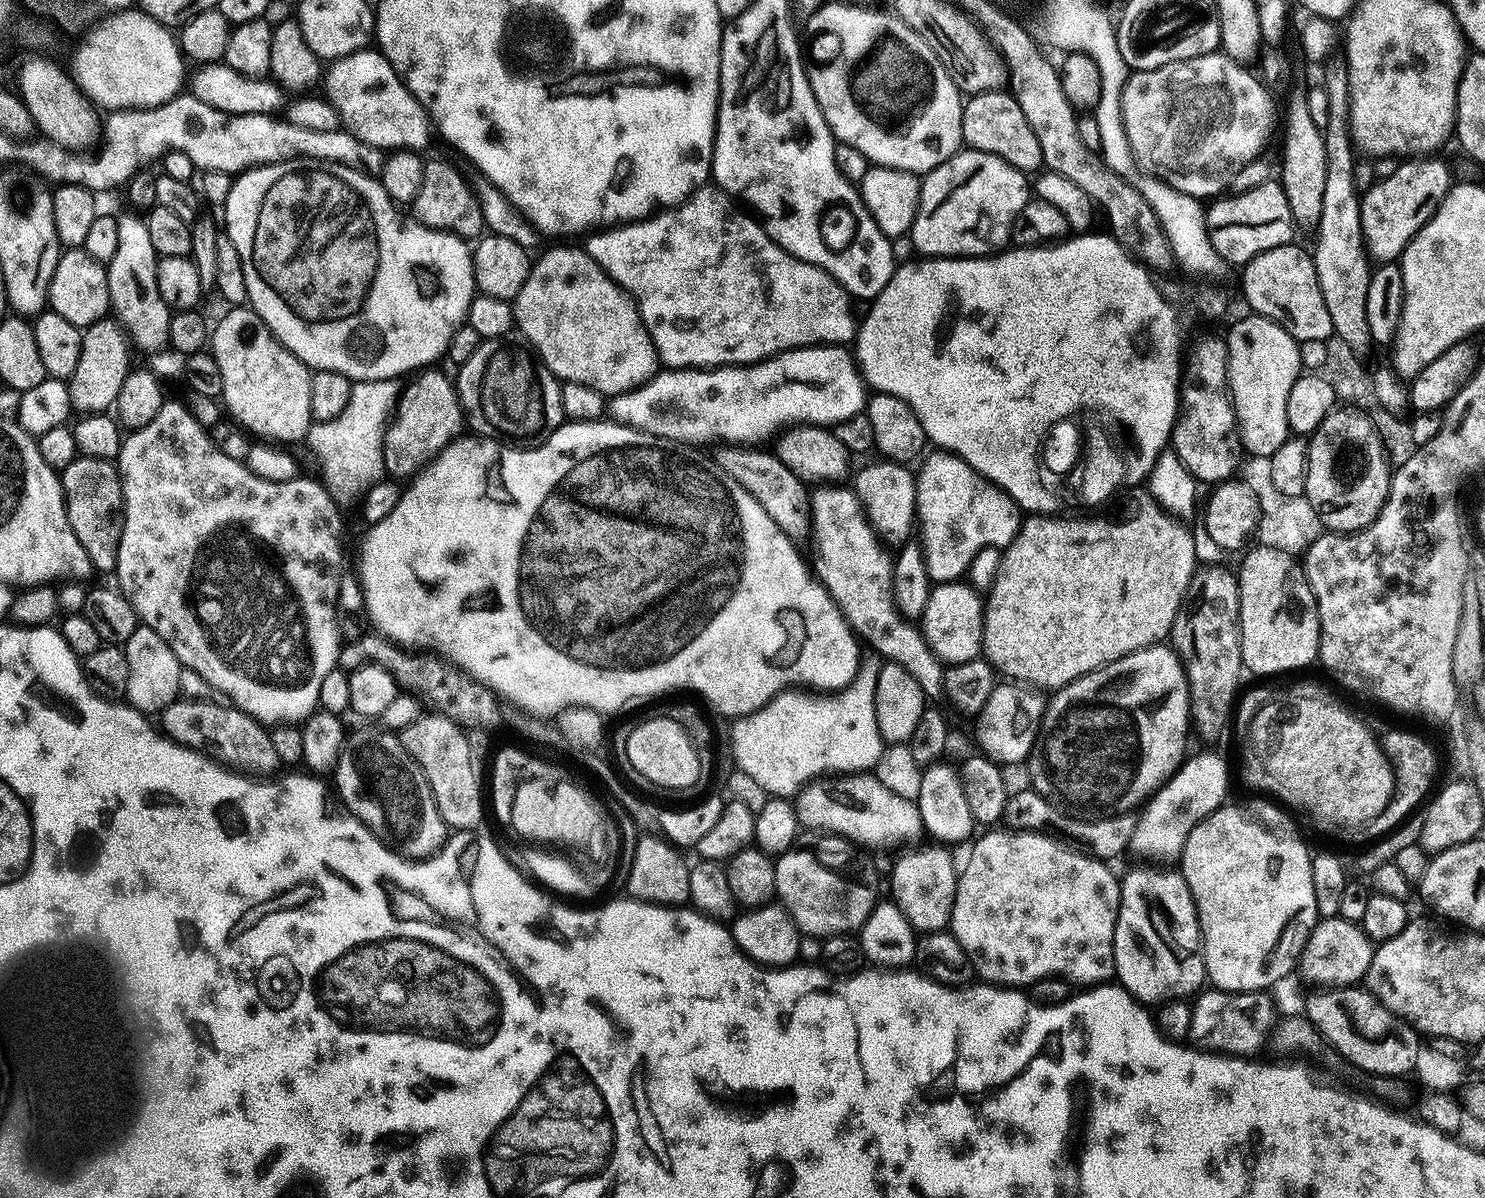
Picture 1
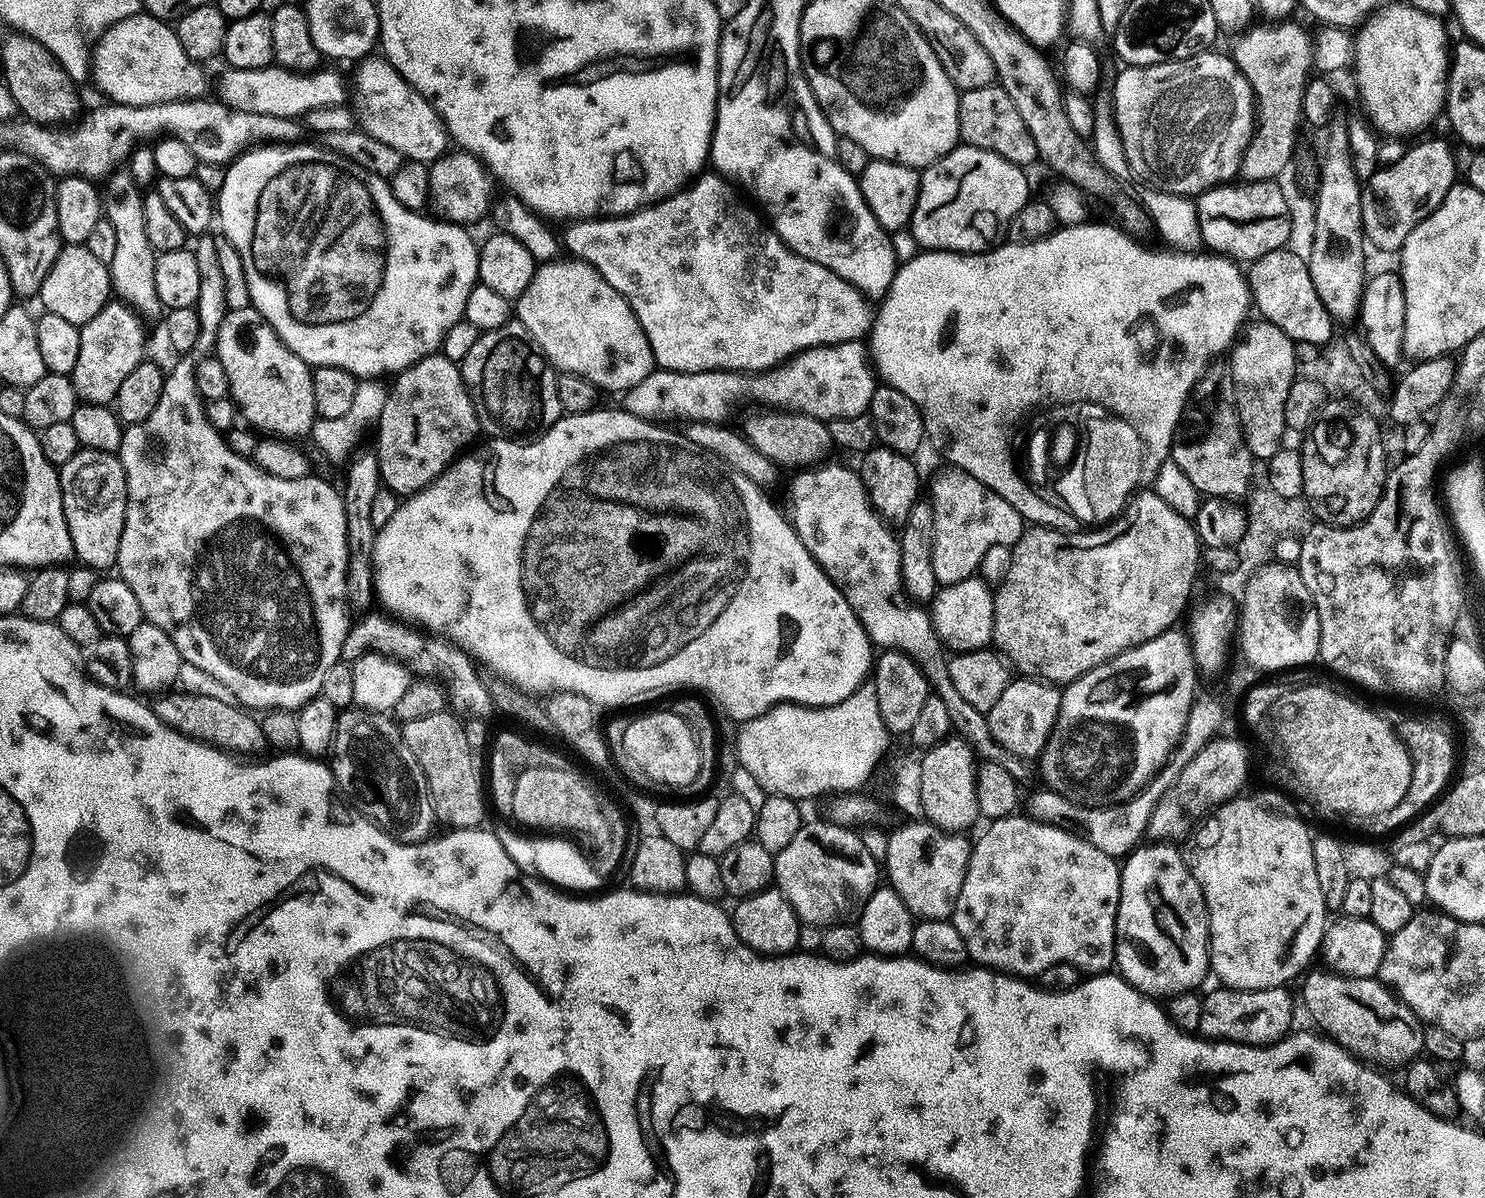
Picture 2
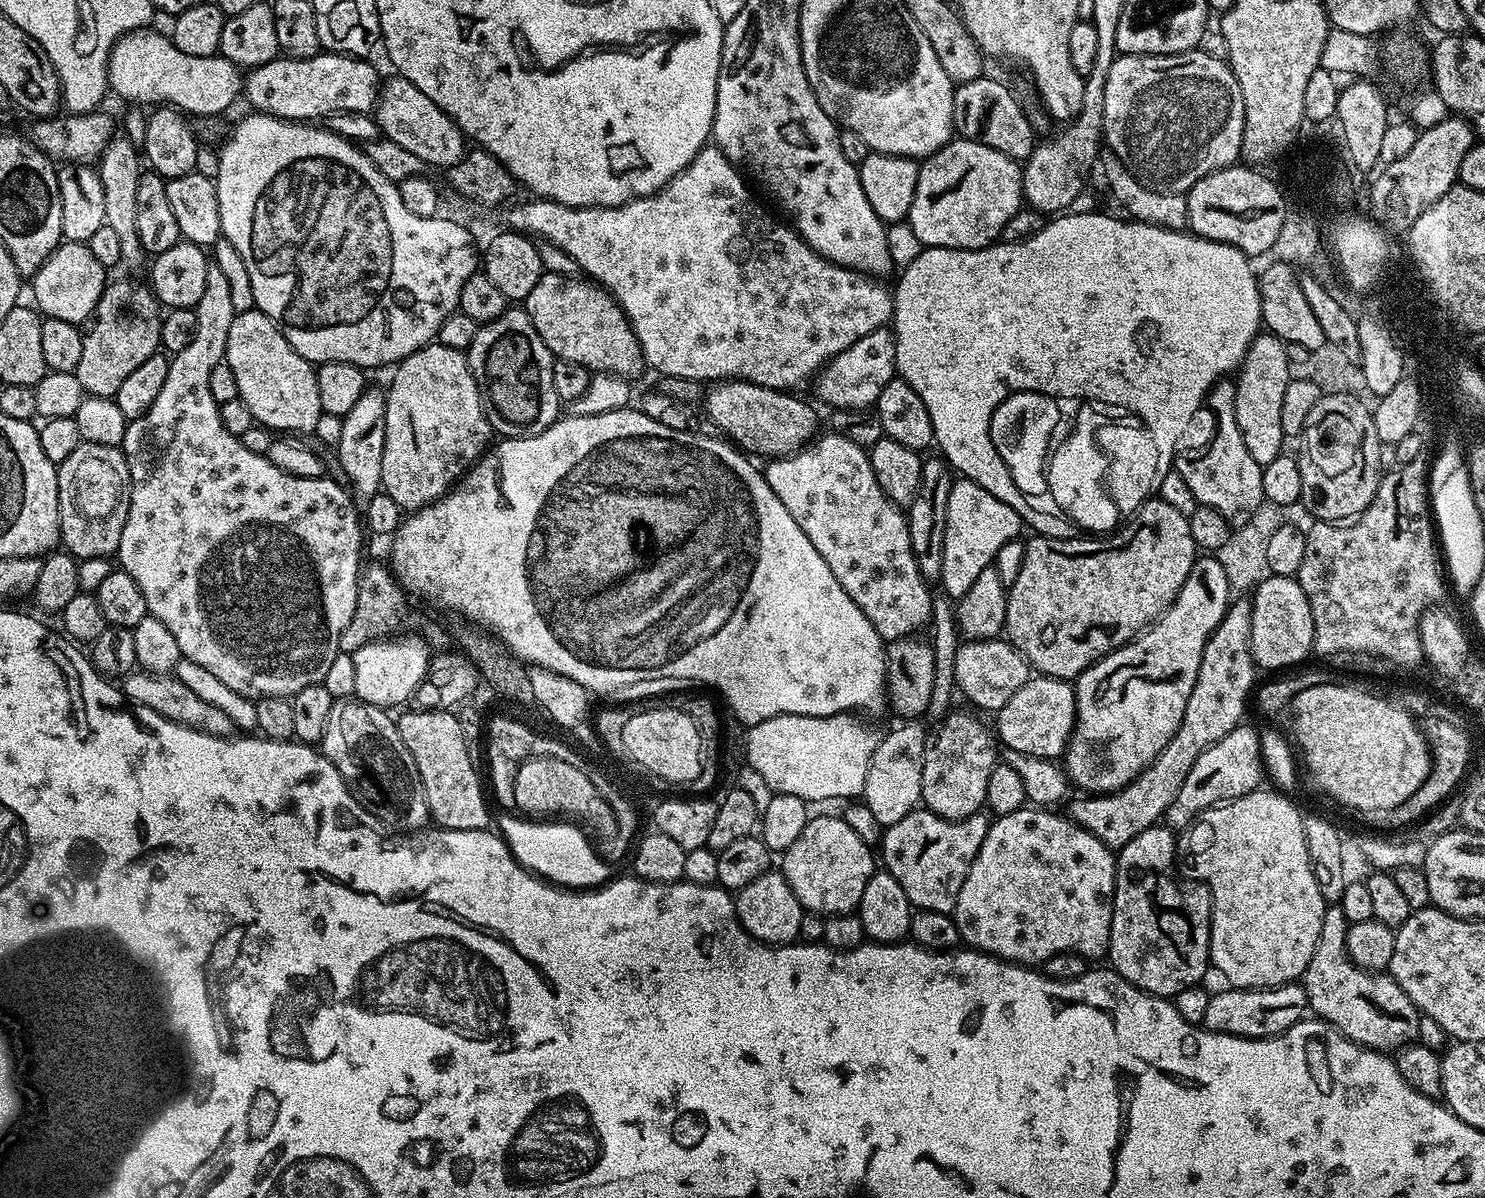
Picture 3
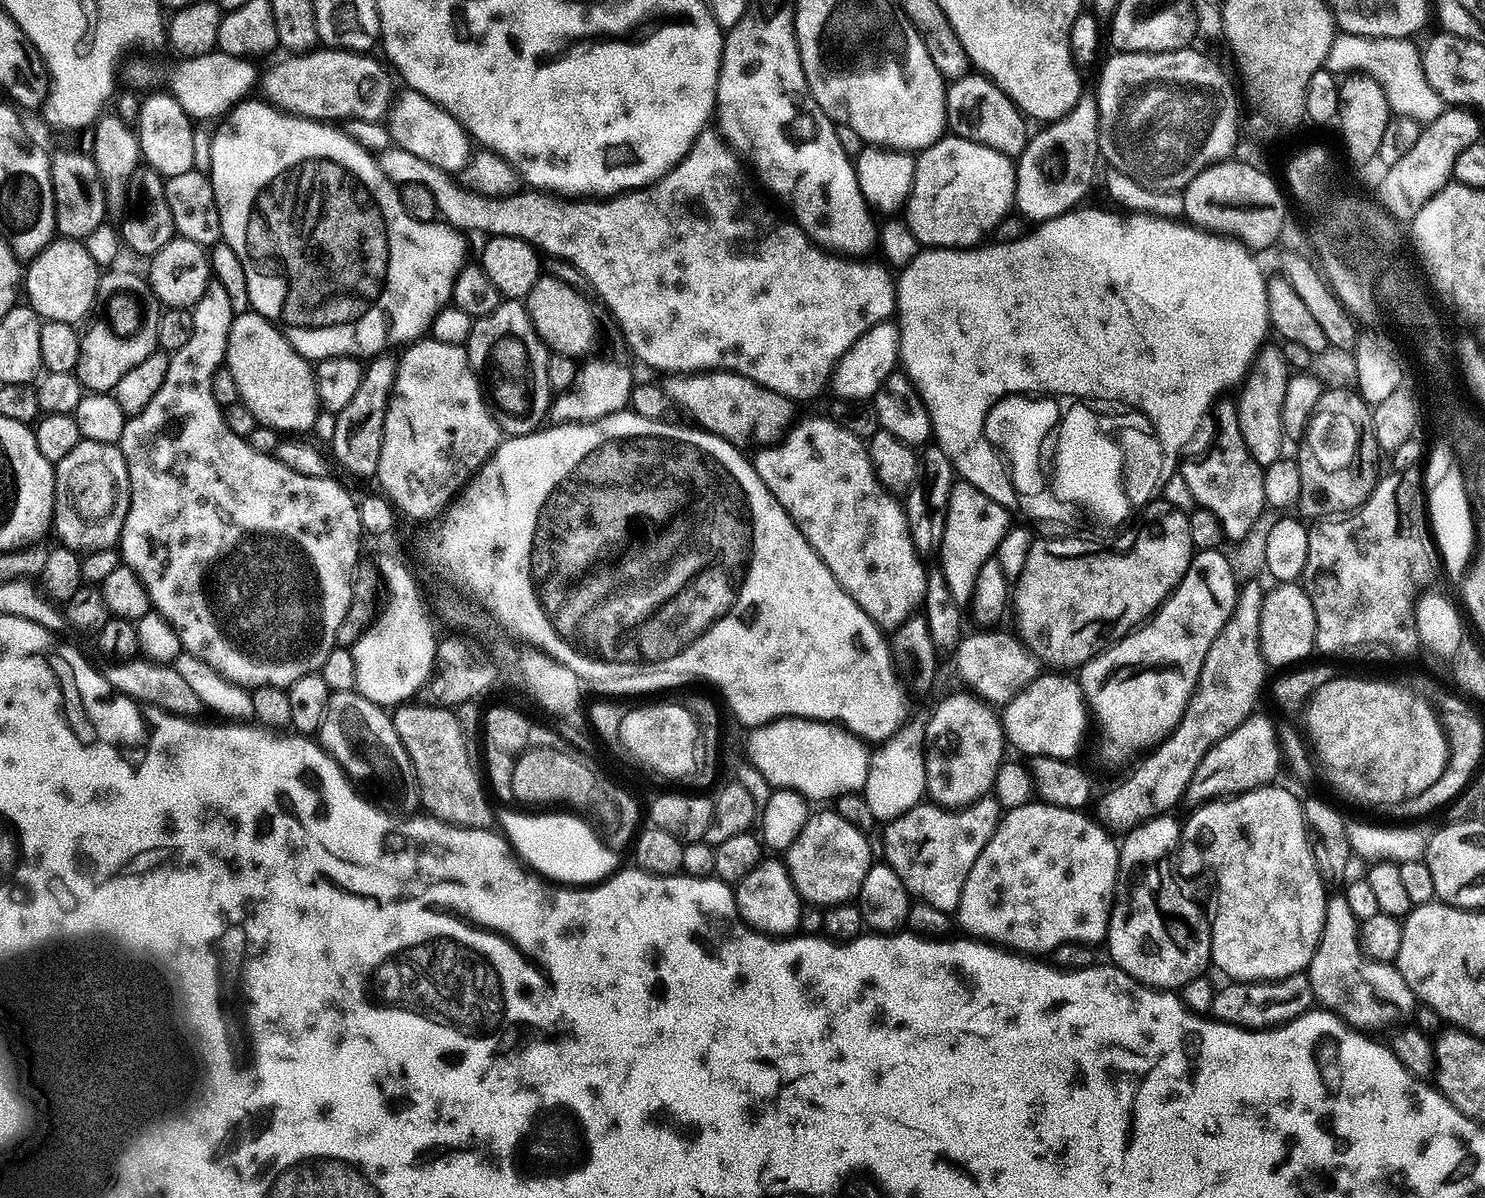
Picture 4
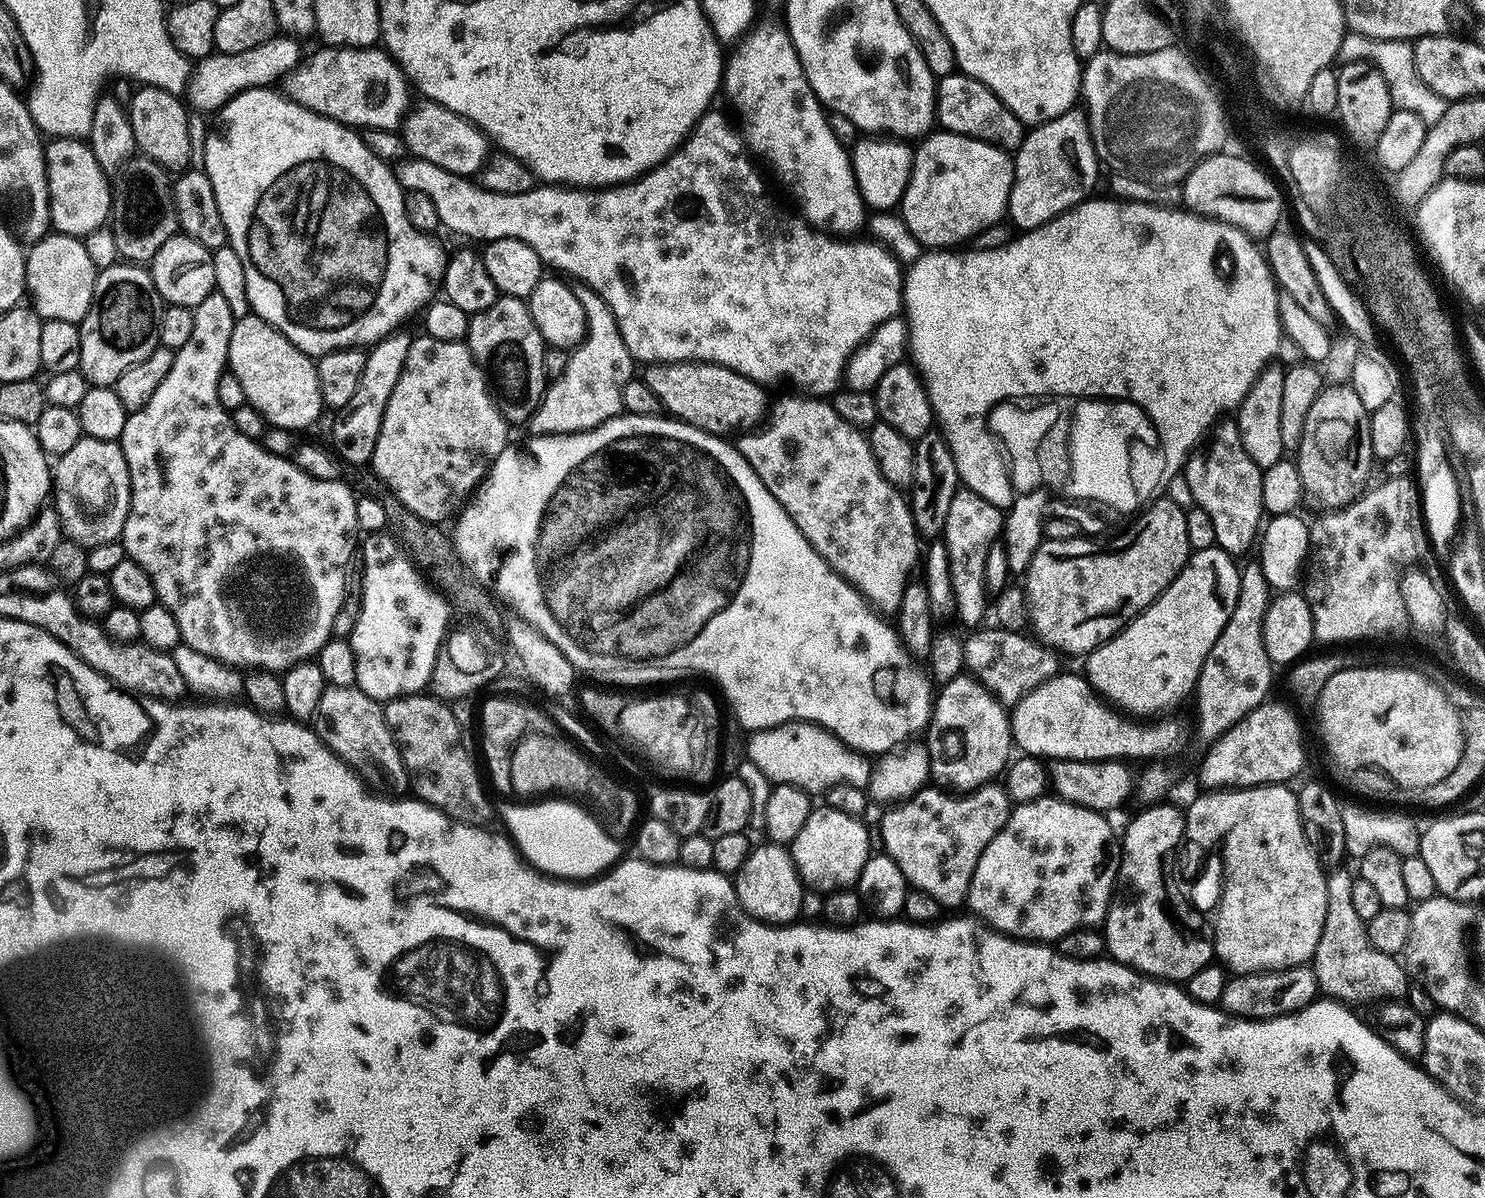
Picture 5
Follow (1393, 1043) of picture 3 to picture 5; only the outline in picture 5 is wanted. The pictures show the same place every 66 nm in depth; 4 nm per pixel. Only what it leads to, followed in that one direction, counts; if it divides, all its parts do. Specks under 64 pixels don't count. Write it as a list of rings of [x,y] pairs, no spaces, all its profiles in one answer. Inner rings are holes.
[[[1333,867],[1327,873],[1326,922],[1322,926],[1322,938],[1318,938],[1316,952],[1310,961],[1310,967],[1316,971],[1320,992],[1349,1006],[1366,1006],[1378,1000],[1407,997],[1410,977],[1397,957],[1374,950],[1368,925],[1365,920],[1358,918],[1352,904],[1353,873],[1348,873],[1342,867]]]

